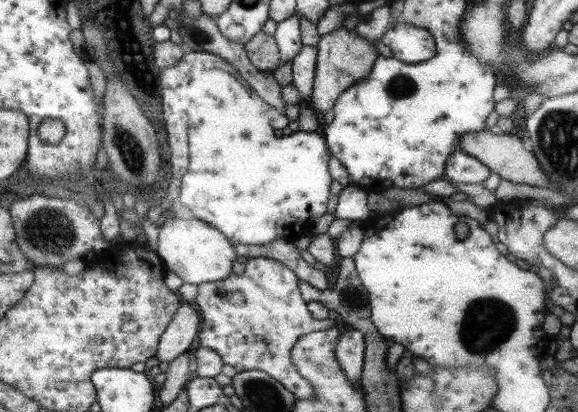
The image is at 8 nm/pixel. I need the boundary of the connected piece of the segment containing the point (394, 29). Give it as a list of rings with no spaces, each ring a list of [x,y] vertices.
[[[406,22],[390,26],[381,42],[391,50],[393,57],[405,64],[420,63],[436,55],[435,41],[429,32]]]

